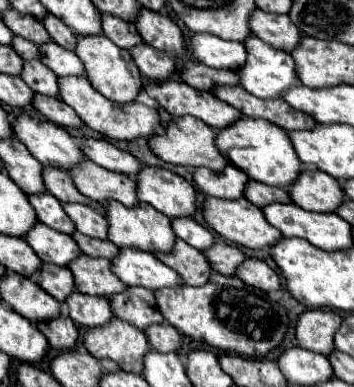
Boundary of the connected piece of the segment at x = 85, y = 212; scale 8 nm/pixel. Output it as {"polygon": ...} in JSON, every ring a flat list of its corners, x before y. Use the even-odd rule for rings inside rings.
{"polygon":[[66,203,62,207,68,213,70,221,74,223,76,231,96,237,96,239,106,239,108,223,100,211,96,211,90,205,82,205,82,203]]}

